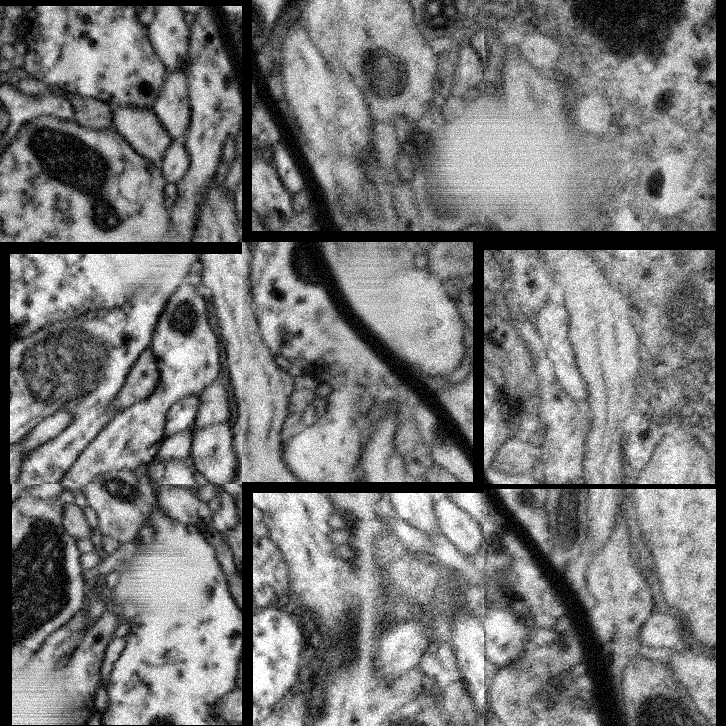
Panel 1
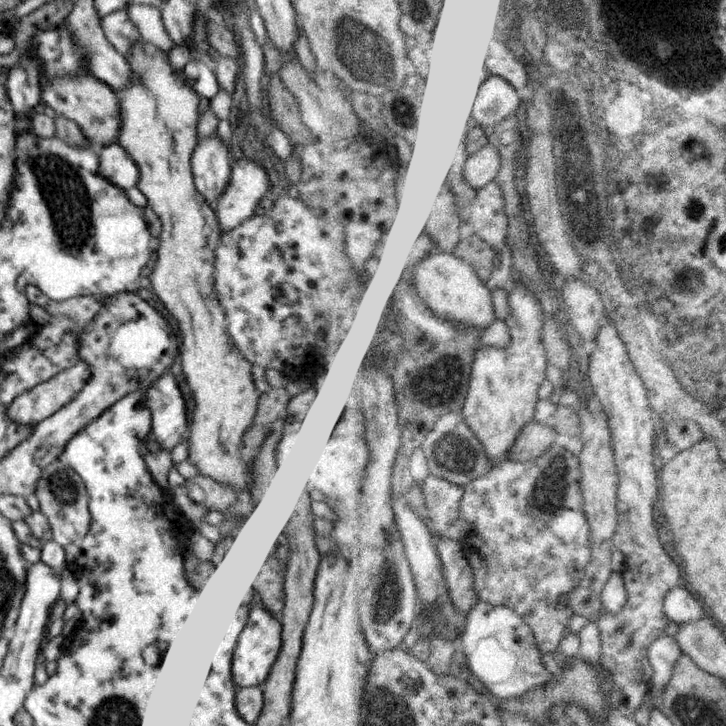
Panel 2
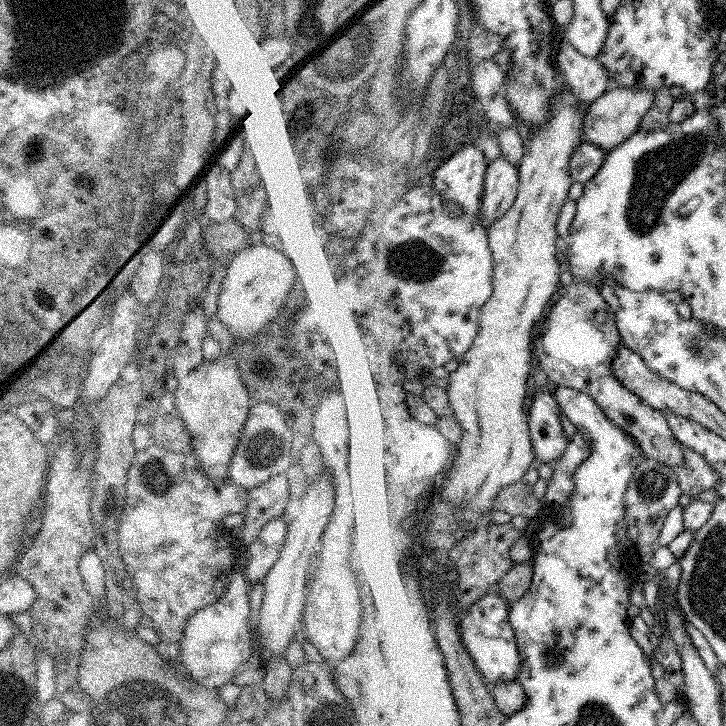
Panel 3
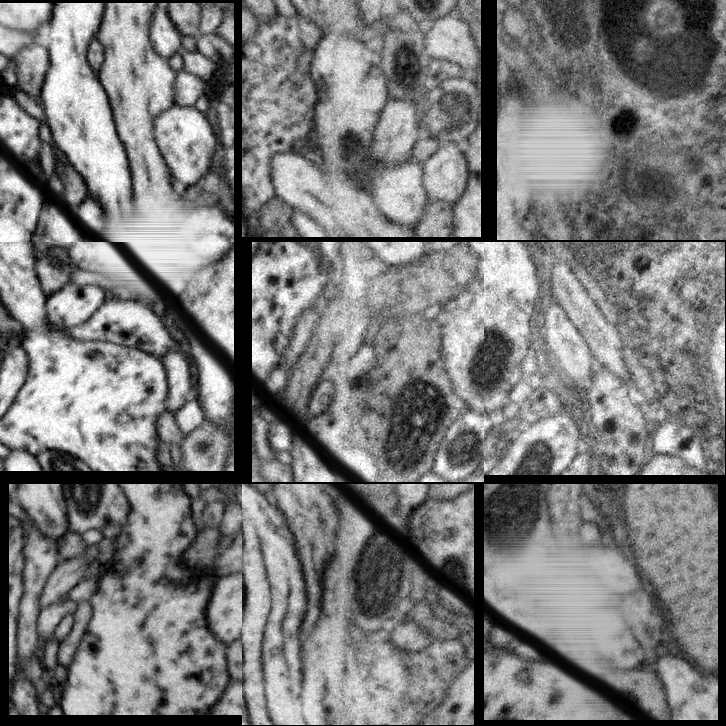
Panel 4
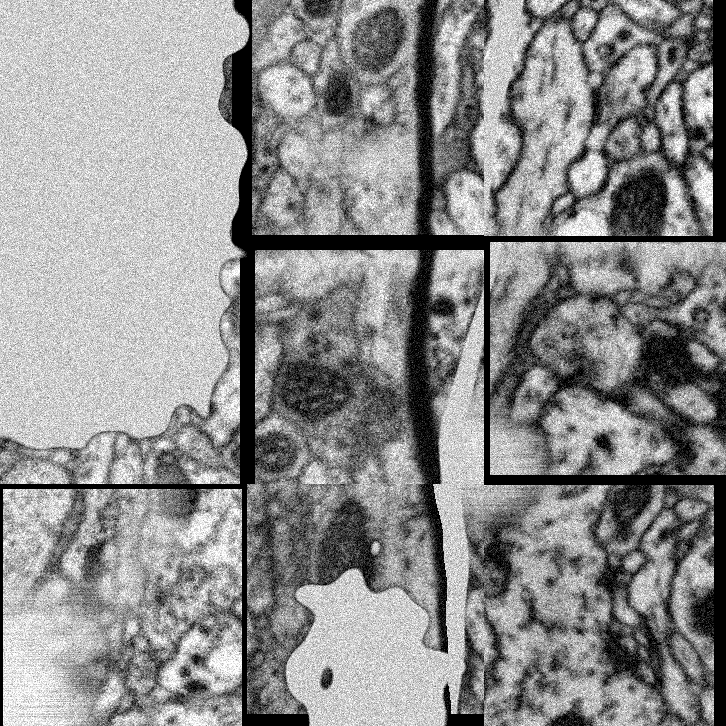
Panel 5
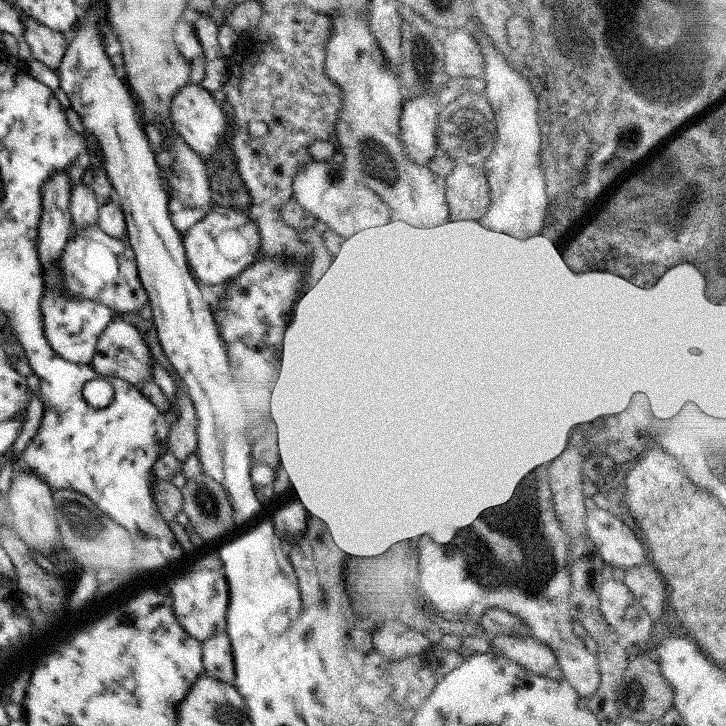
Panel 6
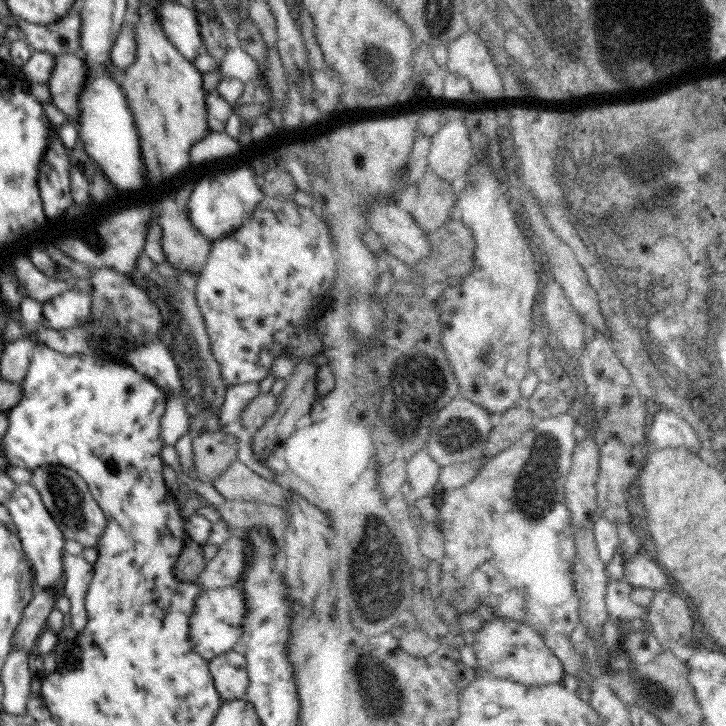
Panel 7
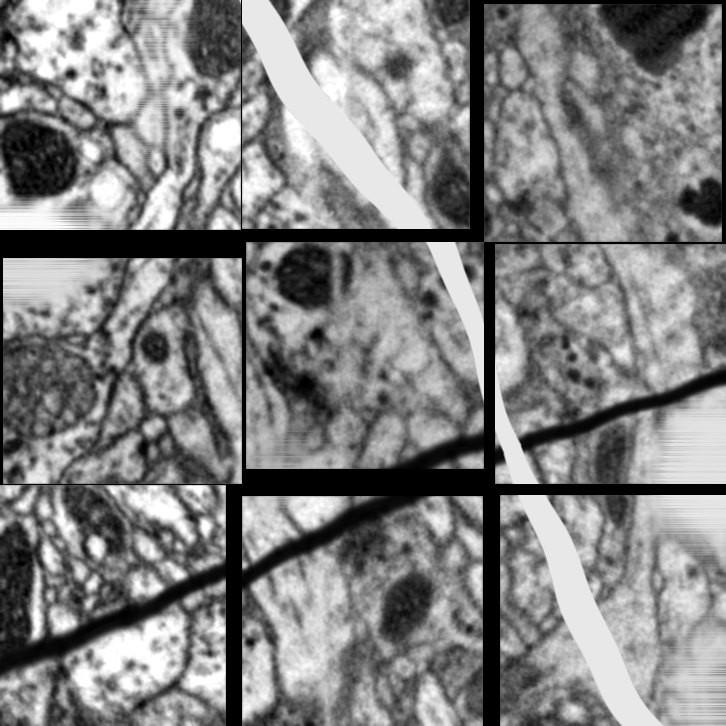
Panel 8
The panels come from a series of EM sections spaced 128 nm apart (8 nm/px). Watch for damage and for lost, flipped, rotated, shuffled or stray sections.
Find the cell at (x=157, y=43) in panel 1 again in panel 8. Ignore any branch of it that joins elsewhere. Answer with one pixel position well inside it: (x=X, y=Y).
(x=150, y=39)

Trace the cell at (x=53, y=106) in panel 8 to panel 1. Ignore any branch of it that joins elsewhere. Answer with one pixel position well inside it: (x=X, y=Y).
(x=21, y=109)

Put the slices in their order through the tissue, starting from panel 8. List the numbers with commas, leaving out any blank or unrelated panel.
8, 1, 3, 2, 5, 7, 4, 6

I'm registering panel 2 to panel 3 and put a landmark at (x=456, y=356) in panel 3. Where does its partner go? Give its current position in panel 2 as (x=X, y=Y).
(x=258, y=358)

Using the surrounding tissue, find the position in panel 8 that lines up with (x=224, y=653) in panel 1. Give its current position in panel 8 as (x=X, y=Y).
(x=174, y=645)

